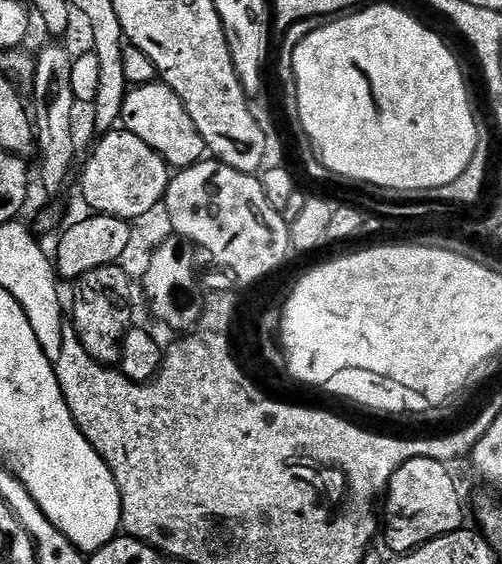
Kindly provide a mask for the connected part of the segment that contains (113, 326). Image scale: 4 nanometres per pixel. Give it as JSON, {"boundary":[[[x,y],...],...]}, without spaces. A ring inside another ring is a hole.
{"boundary":[[[118,263],[101,265],[97,269],[89,269],[74,284],[75,312],[70,322],[75,328],[81,345],[93,357],[93,361],[104,365],[115,365],[123,357],[123,338],[132,326],[131,320],[131,288],[133,282]]]}

